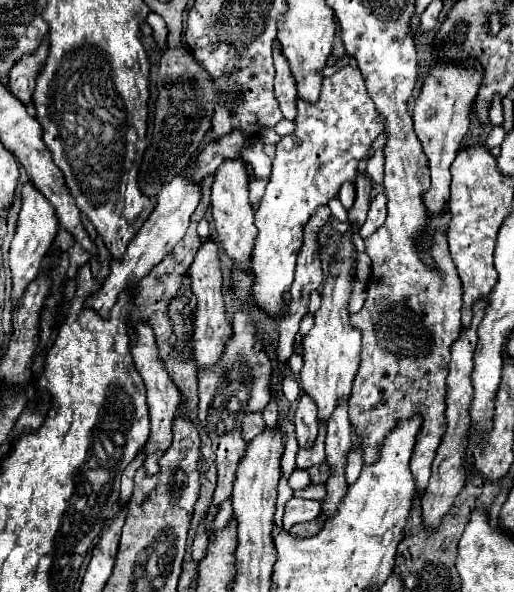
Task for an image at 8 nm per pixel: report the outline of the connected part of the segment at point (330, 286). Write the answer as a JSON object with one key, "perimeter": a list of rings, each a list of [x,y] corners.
{"perimeter":[[[348,234],[340,244],[340,260],[330,266],[330,274],[326,278],[322,290],[322,306],[314,312],[314,326],[304,336],[304,366],[300,370],[300,386],[314,400],[318,408],[318,420],[328,422],[332,412],[340,406],[342,400],[350,398],[352,380],[358,370],[360,360],[360,332],[348,322],[348,298],[350,298],[350,282],[354,278],[354,260],[352,260],[354,244]]]}

